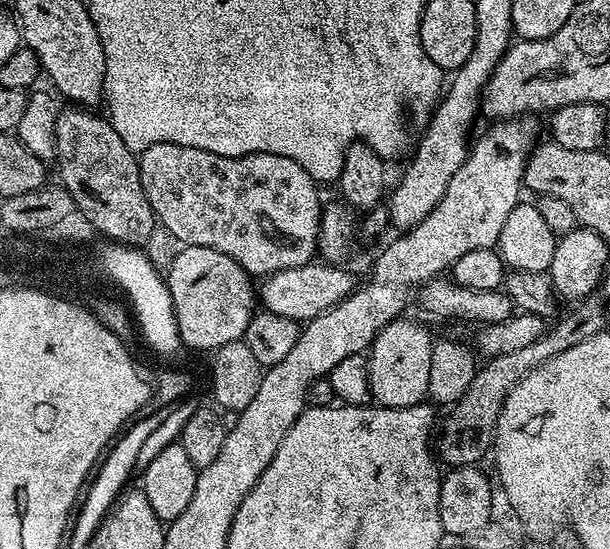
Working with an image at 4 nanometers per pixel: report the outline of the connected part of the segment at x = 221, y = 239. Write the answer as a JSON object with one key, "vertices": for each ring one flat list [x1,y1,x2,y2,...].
{"vertices":[[154,144,138,153,141,186,155,212,155,219,180,245,209,246,229,254,255,278,293,270,316,259,319,246,321,203,317,182,293,158,254,152,248,156,222,156,193,146]]}

